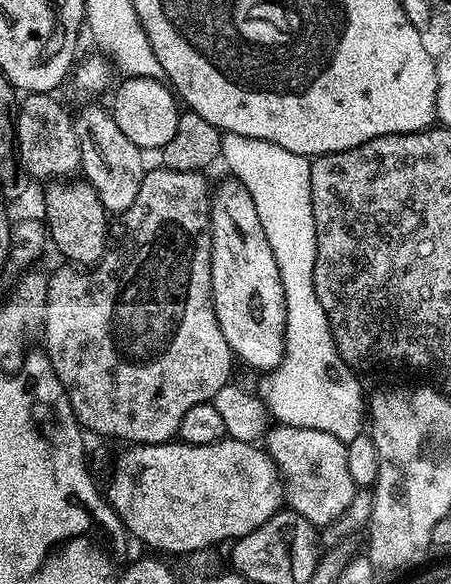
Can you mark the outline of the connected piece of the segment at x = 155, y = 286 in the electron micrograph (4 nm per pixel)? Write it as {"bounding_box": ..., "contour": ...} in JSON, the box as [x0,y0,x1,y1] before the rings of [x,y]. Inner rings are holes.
{"bounding_box":[41,167,233,445],"contour":[[[158,167],[158,169],[148,168],[143,175],[141,191],[137,191],[137,199],[133,199],[133,207],[129,207],[121,215],[121,221],[123,221],[123,242],[116,249],[114,246],[110,251],[104,253],[103,258],[94,267],[88,268],[86,271],[79,267],[67,267],[71,269],[59,269],[55,274],[50,274],[47,277],[47,306],[45,307],[41,338],[43,337],[44,343],[47,344],[45,352],[47,358],[51,361],[51,373],[53,377],[56,377],[54,380],[57,382],[58,388],[65,394],[65,400],[73,407],[75,417],[79,420],[80,426],[88,434],[100,433],[103,437],[116,437],[117,440],[127,441],[123,443],[130,443],[131,445],[164,444],[178,434],[181,427],[181,419],[185,416],[185,411],[189,411],[189,407],[197,407],[197,403],[202,401],[214,402],[217,391],[221,391],[221,387],[225,387],[230,382],[233,354],[229,343],[225,343],[225,335],[221,335],[221,327],[217,323],[217,315],[215,314],[215,304],[211,298],[211,201],[209,198],[209,185],[207,189],[207,181],[203,177],[205,176],[202,172],[190,173],[189,171],[171,170],[164,167]]]}

